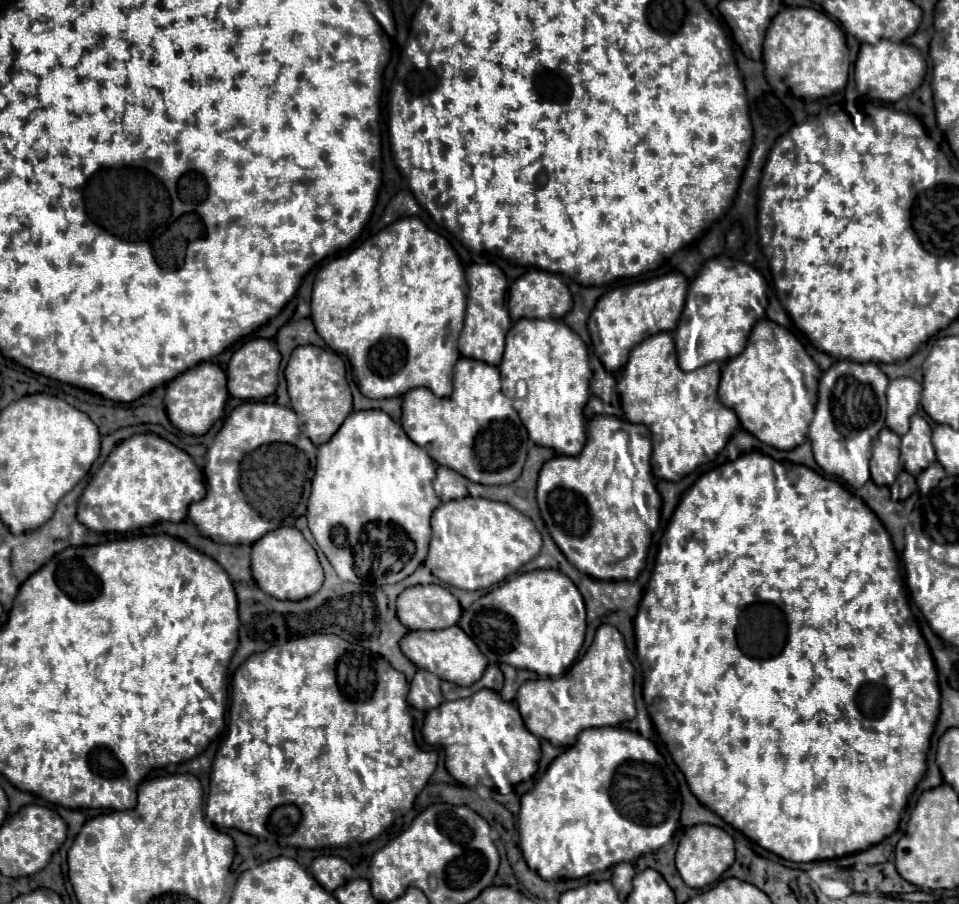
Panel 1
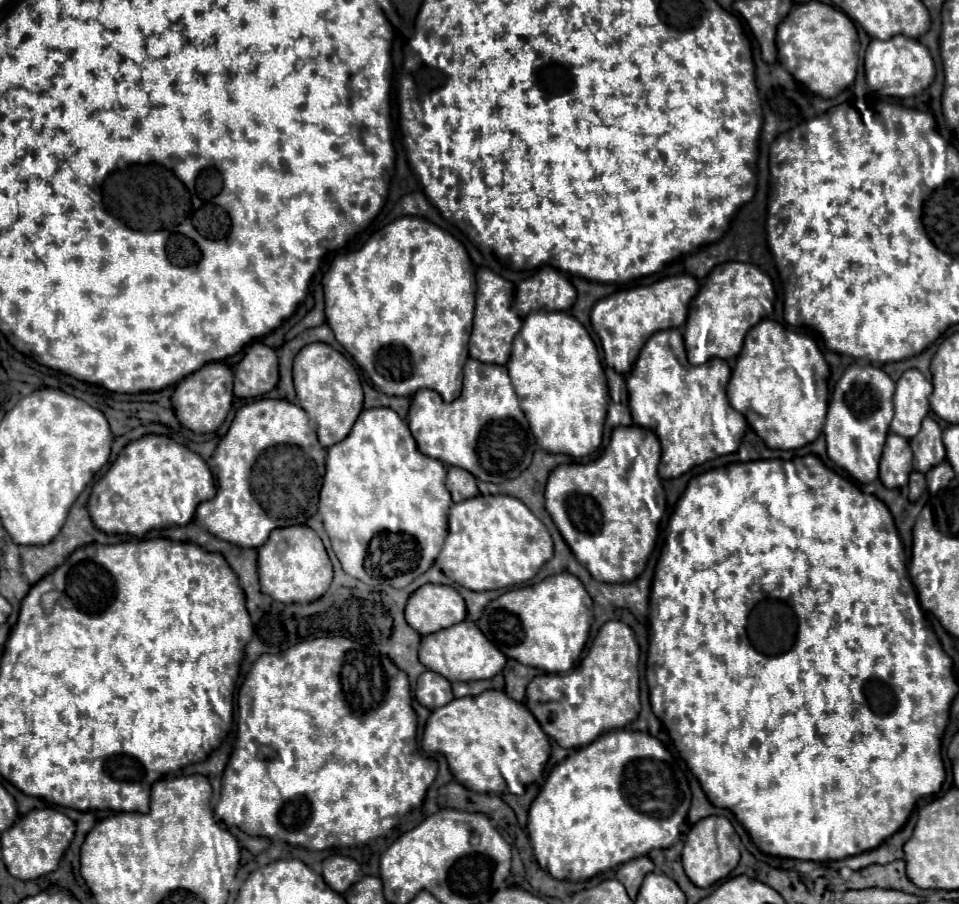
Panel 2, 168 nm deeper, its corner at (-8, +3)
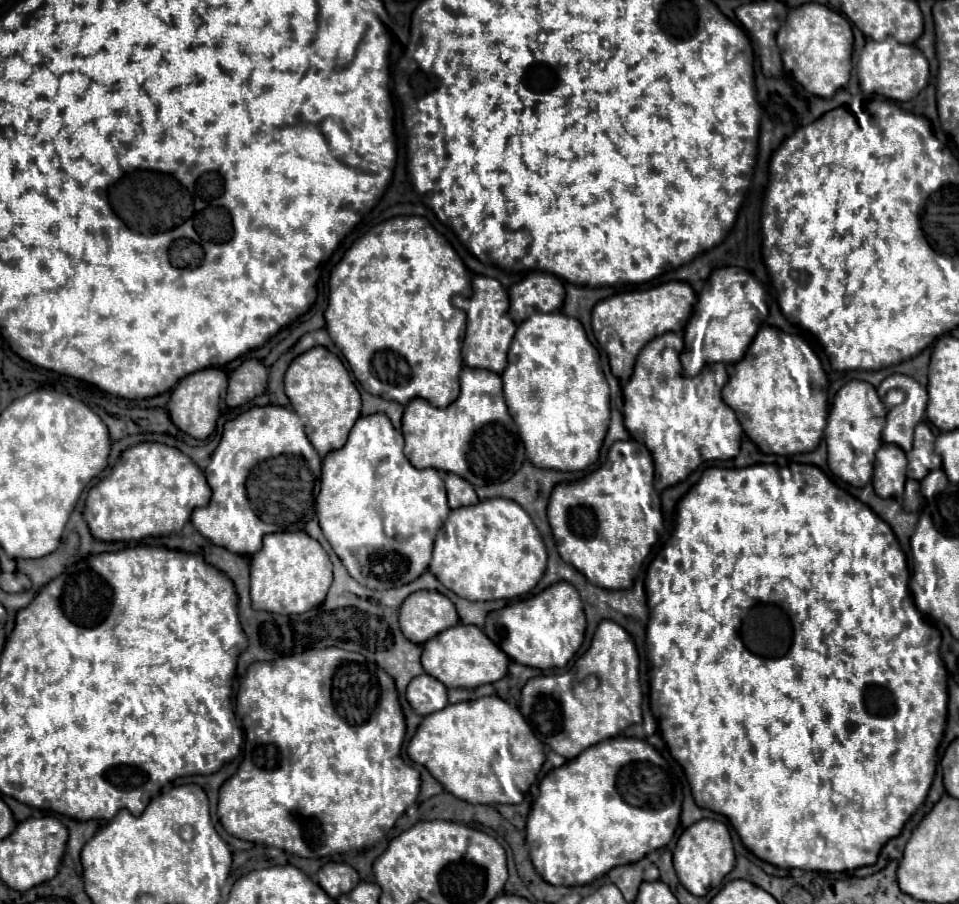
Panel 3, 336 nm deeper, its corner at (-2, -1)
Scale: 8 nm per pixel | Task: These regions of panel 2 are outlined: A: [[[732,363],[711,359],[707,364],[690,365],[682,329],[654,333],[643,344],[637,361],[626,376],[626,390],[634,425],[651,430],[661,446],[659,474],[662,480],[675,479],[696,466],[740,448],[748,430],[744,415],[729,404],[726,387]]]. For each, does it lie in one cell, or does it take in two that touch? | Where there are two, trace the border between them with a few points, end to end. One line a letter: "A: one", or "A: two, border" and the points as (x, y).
A: one

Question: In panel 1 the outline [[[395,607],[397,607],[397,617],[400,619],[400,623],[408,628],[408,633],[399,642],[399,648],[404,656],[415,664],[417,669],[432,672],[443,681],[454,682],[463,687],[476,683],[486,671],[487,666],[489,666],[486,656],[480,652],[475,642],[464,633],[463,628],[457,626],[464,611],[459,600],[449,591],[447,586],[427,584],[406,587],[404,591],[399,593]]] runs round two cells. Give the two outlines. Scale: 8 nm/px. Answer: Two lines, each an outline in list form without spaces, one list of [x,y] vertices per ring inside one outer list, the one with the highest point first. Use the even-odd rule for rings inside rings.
[[[443,584],[406,587],[399,593],[397,617],[408,631],[442,630],[457,625],[464,612],[459,600]]]
[[[457,625],[442,630],[408,631],[401,638],[399,648],[417,669],[432,672],[443,681],[454,682],[463,687],[476,683],[489,666],[484,653],[464,633],[463,628]]]

